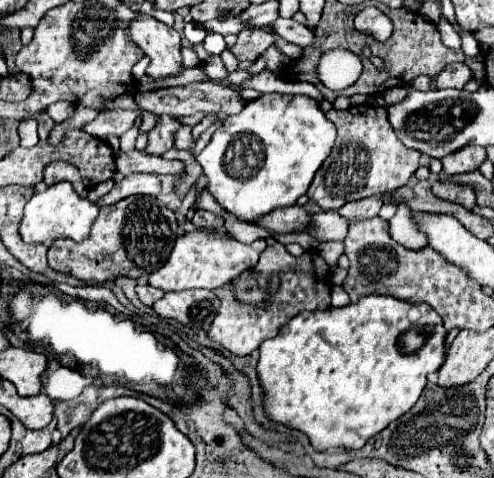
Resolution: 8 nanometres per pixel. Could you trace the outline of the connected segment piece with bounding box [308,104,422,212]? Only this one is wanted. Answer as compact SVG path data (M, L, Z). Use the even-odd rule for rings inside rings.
M370 104L350 106L348 110L330 110L326 118L334 122L338 130L336 146L330 156L318 168L310 188L308 198L322 210L338 210L346 202L380 196L404 186L420 166L420 152L406 148L390 128L388 114L384 108L374 108Z

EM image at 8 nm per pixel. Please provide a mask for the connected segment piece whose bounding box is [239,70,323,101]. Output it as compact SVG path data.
M269 70L254 75L252 78L246 80L239 87L252 88L261 93L280 93L291 95L306 95L316 101L323 100L322 94L315 85L308 82L289 82Z

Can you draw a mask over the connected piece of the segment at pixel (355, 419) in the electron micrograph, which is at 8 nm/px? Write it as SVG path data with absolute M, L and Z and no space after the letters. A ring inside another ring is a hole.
M364 296L356 304L348 304L344 308L330 308L330 310L318 310L318 312L300 312L296 318L292 318L278 336L264 340L260 344L260 358L256 364L258 382L262 388L262 402L264 402L264 414L276 424L284 424L292 430L298 430L308 436L314 450L324 452L328 448L346 448L346 450L360 450L372 436L382 432L388 424L398 420L402 414L406 414L422 394L426 386L426 376L430 372L436 372L444 362L444 336L446 330L442 328L442 318L428 306L428 304L412 304L404 302L392 296Z

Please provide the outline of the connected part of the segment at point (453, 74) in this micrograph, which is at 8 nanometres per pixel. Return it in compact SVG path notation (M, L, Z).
M450 64L446 66L434 80L438 90L442 88L464 88L464 84L472 78L472 72L466 64Z

